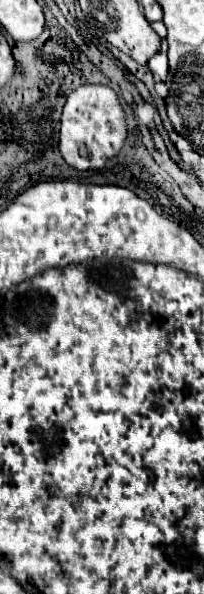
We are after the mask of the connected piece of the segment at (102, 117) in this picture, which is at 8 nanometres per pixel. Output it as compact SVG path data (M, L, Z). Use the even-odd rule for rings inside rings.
M85 83L73 89L73 93L67 97L67 103L63 107L61 135L59 135L59 151L71 167L79 171L105 169L105 165L119 155L127 137L129 137L129 129L127 129L127 117L123 105L119 101L119 95L109 85Z

